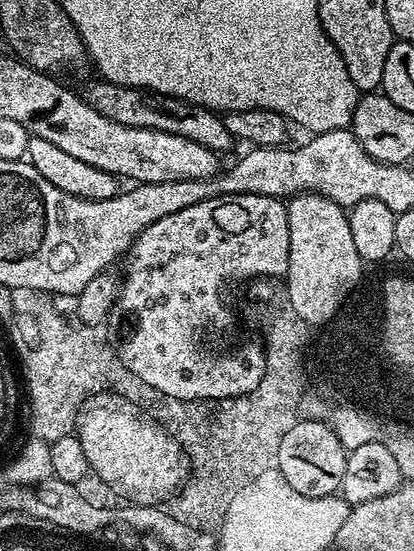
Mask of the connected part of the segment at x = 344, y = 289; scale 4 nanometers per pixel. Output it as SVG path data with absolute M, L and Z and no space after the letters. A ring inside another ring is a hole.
M304 193L292 195L286 200L289 217L289 269L285 276L286 293L292 309L307 319L328 320L341 299L352 298L351 290L359 283L365 264L357 253L353 232L349 229L348 212L329 201L324 195Z

